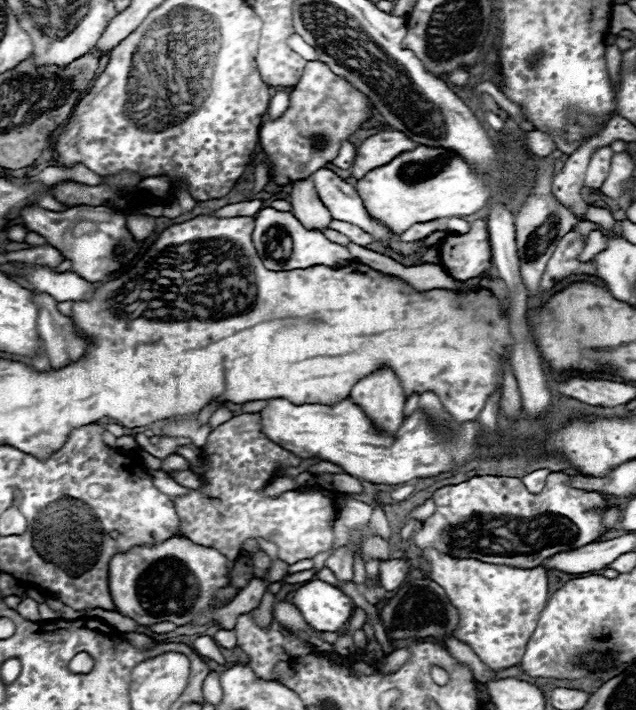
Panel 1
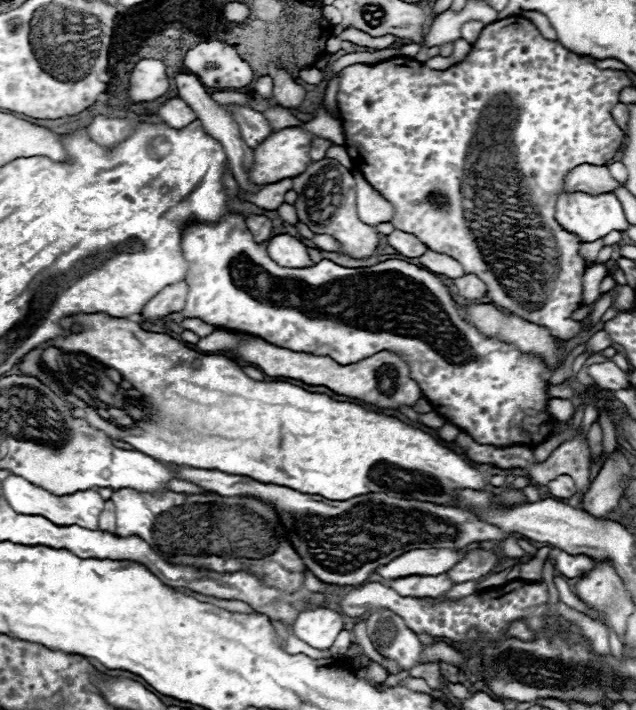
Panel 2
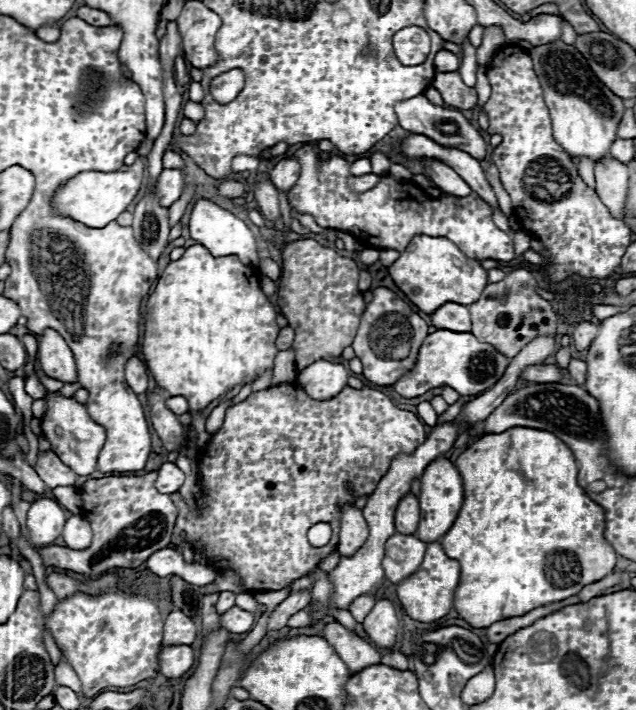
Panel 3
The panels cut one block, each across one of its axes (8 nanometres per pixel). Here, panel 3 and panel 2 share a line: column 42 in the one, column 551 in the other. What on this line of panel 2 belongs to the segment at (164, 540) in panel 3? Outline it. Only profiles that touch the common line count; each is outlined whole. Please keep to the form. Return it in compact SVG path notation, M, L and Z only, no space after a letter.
M550 548L550 556L548 558L552 558L554 568L566 578L576 578L580 574L586 574L594 566L594 560L590 556L568 554L568 552L560 550L560 548Z

